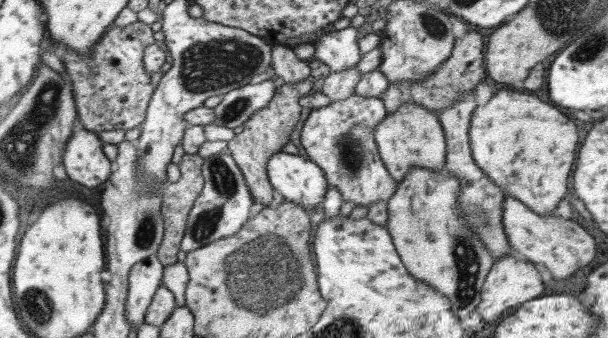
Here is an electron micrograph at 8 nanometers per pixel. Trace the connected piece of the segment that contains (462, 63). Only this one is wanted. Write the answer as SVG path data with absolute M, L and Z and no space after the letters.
M468 27L461 38L453 39L450 55L444 60L442 66L430 71L430 75L420 81L402 81L400 83L388 83L386 89L382 91L380 100L386 109L386 113L394 113L398 105L406 101L414 101L434 113L438 113L444 107L450 107L454 101L458 101L460 95L474 90L477 82L484 81L484 70L482 68L482 50L484 50L484 40L478 28Z

